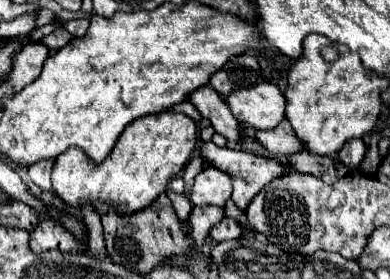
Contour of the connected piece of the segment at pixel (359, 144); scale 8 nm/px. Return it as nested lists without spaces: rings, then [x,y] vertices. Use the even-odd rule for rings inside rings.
[[[350,139],[350,141],[342,147],[342,151],[338,153],[338,159],[346,165],[348,171],[354,171],[354,169],[358,169],[358,163],[362,163],[364,155],[366,155],[366,145],[364,145],[364,141],[362,141],[362,139]]]

